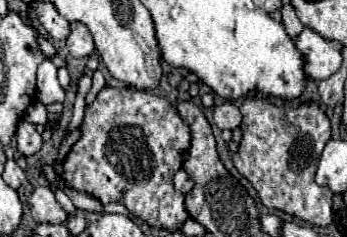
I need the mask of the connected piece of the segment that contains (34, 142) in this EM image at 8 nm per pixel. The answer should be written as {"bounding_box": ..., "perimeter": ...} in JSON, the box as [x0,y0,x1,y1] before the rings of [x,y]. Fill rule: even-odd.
{"bounding_box":[17,121,43,157],"perimeter":[[[21,121],[19,129],[17,129],[17,149],[25,157],[29,157],[29,155],[35,155],[37,151],[41,151],[41,147],[43,147],[43,139],[41,139],[41,133],[35,129],[35,125]]]}

